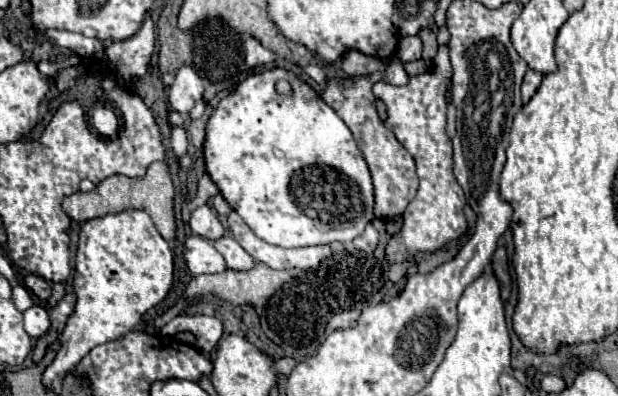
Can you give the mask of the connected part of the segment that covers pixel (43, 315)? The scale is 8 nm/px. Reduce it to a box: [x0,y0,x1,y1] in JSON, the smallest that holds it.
[24,306,50,338]

